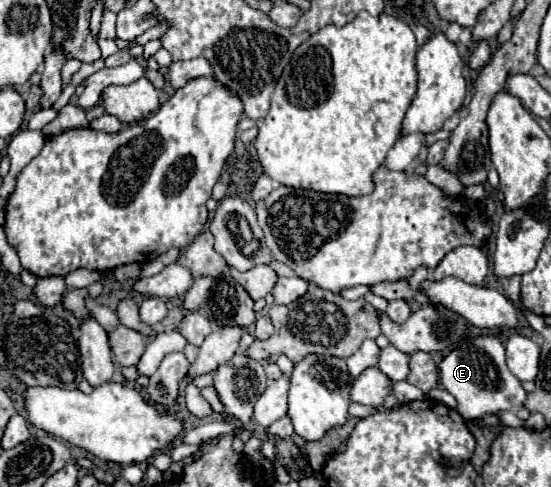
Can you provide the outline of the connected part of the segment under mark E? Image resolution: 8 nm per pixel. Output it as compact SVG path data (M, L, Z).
M497 337L469 339L463 347L451 351L439 365L441 385L457 399L457 411L463 419L477 419L495 411L515 411L525 403L525 389L513 377L505 363L505 347Z

